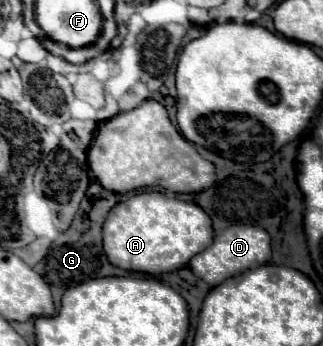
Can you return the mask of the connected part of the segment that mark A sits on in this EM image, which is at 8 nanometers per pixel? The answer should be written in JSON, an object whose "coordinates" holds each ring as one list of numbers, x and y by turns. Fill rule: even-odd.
{"coordinates":[[138,192,118,202,102,226,102,242,108,262,144,274,164,274,184,268,192,256,206,250,212,242,212,220,194,202,170,198,164,192]]}

